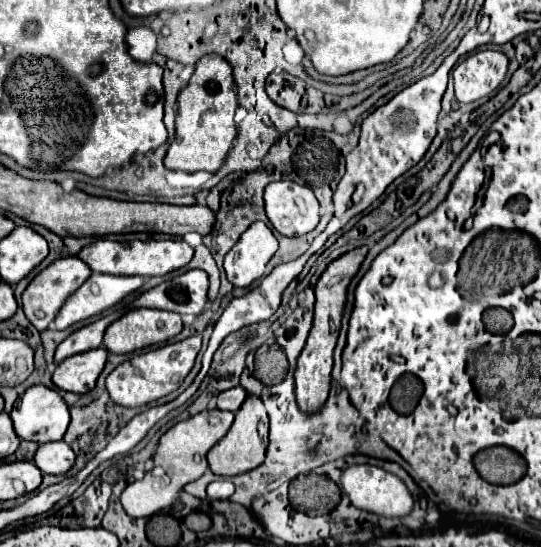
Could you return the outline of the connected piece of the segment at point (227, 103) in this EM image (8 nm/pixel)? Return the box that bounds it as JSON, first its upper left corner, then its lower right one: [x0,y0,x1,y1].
[164,54,238,174]

